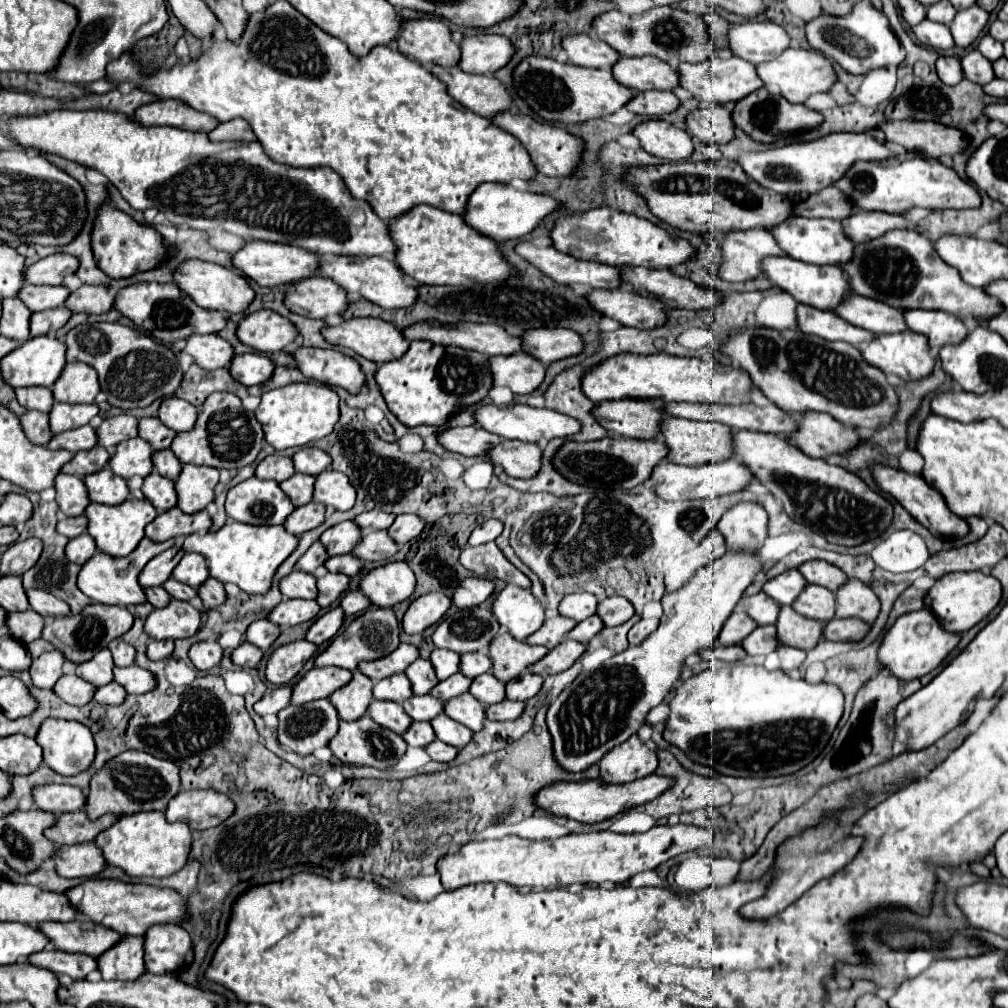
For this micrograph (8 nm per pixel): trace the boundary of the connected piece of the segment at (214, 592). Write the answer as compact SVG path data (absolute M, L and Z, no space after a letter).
M209 578L197 592L199 592L199 598L203 600L205 610L211 610L211 608L219 606L227 598L223 584L219 580L215 580L215 578Z

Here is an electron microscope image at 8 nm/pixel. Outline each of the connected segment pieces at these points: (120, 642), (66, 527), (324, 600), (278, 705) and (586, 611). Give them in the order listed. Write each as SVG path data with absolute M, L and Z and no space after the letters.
M117 638L109 644L109 650L113 654L113 660L115 660L115 666L131 666L135 660L133 660L133 646L127 644L123 638Z
M75 516L75 518L65 518L57 524L57 532L67 536L67 538L77 538L79 534L87 532L87 518L85 516Z
M327 572L325 576L321 576L317 580L317 588L319 588L317 604L321 608L329 608L333 602L337 602L347 592L347 588L349 588L349 576Z
M279 686L271 692L267 692L257 704L255 704L255 712L259 716L267 716L267 714L279 714L279 710L287 708L291 704L291 686Z
M589 592L569 594L569 596L565 596L565 598L561 600L561 604L559 604L559 614L581 622L581 620L585 620L587 616L597 614L597 604L599 604L599 600L597 600L595 594L589 594Z

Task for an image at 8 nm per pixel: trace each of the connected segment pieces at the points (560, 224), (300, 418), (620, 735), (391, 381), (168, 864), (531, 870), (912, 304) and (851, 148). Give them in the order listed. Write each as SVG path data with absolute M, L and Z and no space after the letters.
M609 208L589 210L579 216L561 216L555 222L555 228L551 230L551 238L559 252L611 266L675 268L675 264L685 264L697 254L697 248L693 248L687 240L675 234L669 234L665 228L635 214L625 214Z
M320 382L291 383L265 392L259 408L255 410L255 416L257 422L263 426L265 440L275 450L301 448L333 432L339 420L339 396L331 386Z
M725 552L719 560L713 564L701 568L683 588L665 594L663 604L663 616L659 628L643 640L639 646L631 646L621 654L615 654L605 664L601 664L593 672L581 672L549 706L547 712L547 730L551 732L553 750L555 750L555 762L563 772L583 772L589 766L597 764L609 750L623 744L629 736L633 736L643 724L651 708L661 704L665 696L673 690L675 682L679 680L685 662L689 656L699 654L705 648L711 648L717 640L725 620L731 616L735 604L741 600L741 594L749 586L749 582L759 574L763 562L759 554L749 552Z
M413 340L407 356L381 364L375 380L389 410L401 424L413 428L419 424L443 426L451 416L467 406L483 402L493 388L491 370L487 370L489 356L457 348L431 344L427 340Z
M137 812L121 816L119 822L97 836L95 844L103 850L107 864L123 868L129 876L167 878L177 874L189 860L191 828L183 822L167 822L163 812Z
M653 826L643 834L615 834L611 830L591 834L567 834L555 840L523 840L519 836L505 836L501 840L469 842L461 848L459 856L443 856L437 862L441 884L445 890L457 890L467 884L479 882L507 882L515 888L557 890L569 884L623 884L631 876L655 870L663 862L699 850L713 840L713 832L699 826Z
M893 230L881 238L871 240L871 242L855 244L853 258L847 264L841 264L841 268L845 270L849 284L851 284L855 294L875 298L875 300L887 302L887 304L897 306L897 308L943 310L943 312L955 314L961 320L971 320L971 318L973 320L989 320L991 316L995 316L995 312L1005 310L1003 304L995 296L989 296L985 290L971 288L969 284L965 284L961 280L959 272L955 272L955 268L951 268L947 262L941 260L941 256L935 252L931 240L925 234L919 234L915 230Z
M839 132L813 142L797 142L767 152L743 152L737 162L763 188L771 188L789 198L805 200L807 196L813 196L815 192L821 192L823 188L835 184L835 180L841 180L851 164L859 160L887 160L893 156L895 154L881 142L877 142L877 138L869 132Z

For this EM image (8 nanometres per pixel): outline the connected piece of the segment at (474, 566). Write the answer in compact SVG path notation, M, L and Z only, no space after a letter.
M487 542L487 544L483 544L483 546L475 546L475 548L471 548L471 546L467 546L463 552L461 552L461 564L469 570L469 572L473 572L473 574L477 574L477 576L483 576L483 578L491 578L491 580L495 580L495 578L499 578L499 580L503 580L503 582L507 582L507 584L517 584L517 586L521 586L521 588L531 588L531 580L523 574L523 572L519 572L505 556L503 556L503 552L497 548L497 544L495 542Z

